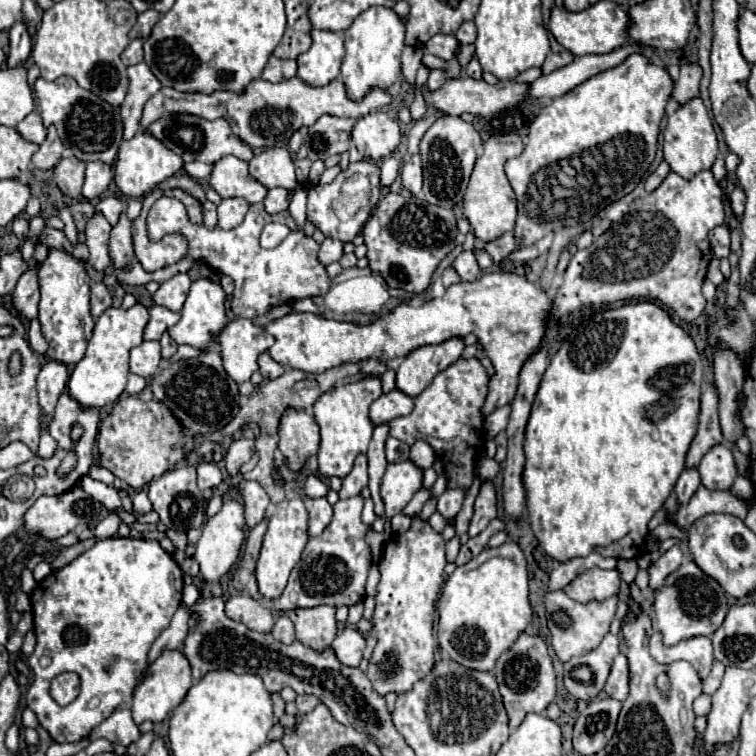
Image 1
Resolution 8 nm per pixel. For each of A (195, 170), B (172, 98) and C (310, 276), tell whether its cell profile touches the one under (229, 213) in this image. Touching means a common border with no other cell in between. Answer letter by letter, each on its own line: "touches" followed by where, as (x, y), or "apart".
A: apart
B: apart
C: touches (238, 224)

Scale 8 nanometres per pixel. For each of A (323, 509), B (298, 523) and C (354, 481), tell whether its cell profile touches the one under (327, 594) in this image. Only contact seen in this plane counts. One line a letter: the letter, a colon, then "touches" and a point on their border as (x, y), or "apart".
A: touches (326, 526)
B: touches (291, 571)
C: touches (349, 497)

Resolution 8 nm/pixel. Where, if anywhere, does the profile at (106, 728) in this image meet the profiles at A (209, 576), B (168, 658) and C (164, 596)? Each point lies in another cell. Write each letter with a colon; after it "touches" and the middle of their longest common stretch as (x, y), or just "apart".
A: apart
B: touches (131, 716)
C: touches (105, 719)

